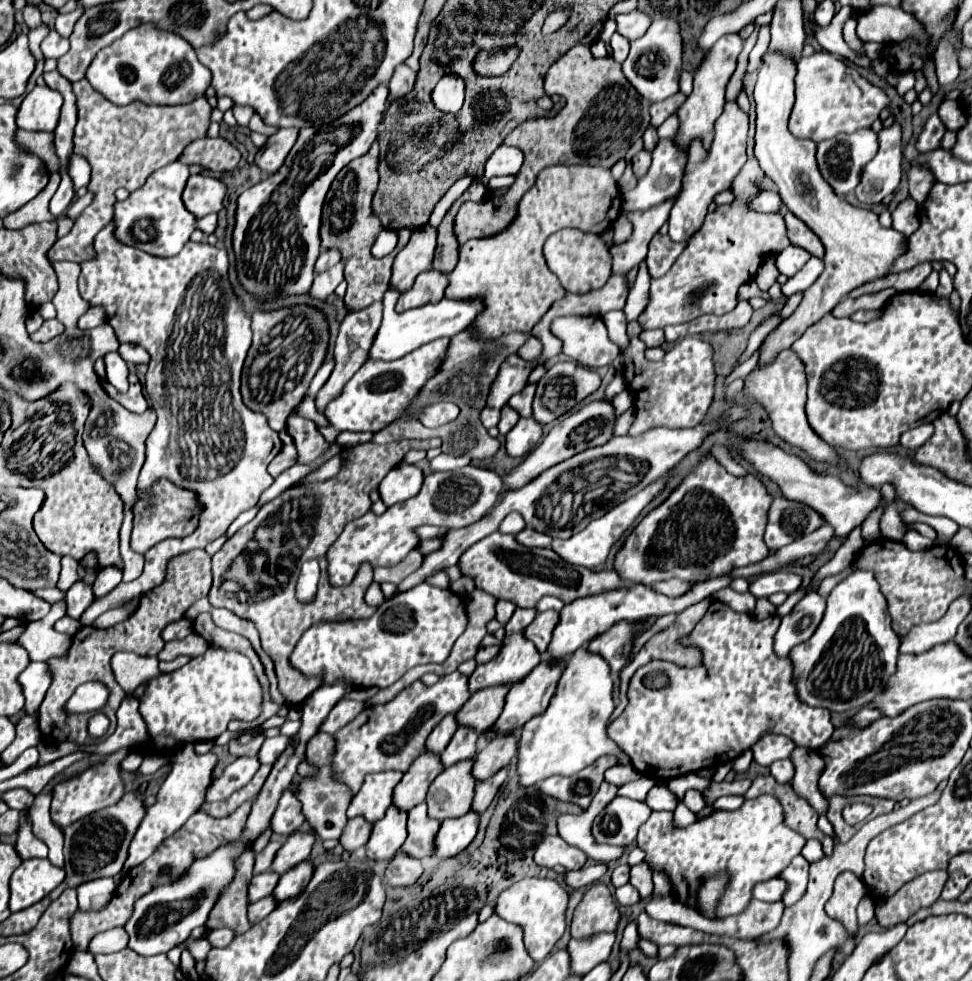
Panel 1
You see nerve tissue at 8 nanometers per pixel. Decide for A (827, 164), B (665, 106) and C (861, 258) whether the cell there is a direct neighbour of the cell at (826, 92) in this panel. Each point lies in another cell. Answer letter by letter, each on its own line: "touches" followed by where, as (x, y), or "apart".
A: touches (843, 132)
B: apart
C: touches (792, 108)

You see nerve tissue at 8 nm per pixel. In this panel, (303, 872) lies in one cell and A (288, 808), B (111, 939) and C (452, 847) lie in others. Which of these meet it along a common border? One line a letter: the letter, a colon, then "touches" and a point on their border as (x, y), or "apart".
A: apart
B: apart
C: apart

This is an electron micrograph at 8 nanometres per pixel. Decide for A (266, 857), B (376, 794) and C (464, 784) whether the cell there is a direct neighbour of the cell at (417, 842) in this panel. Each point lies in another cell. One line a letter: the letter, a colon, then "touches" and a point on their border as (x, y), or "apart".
A: apart
B: apart
C: touches (430, 816)

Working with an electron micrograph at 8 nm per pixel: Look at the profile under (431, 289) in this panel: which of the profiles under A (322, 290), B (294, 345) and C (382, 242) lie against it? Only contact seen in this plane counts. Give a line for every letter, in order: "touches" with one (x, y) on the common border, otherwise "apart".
A: apart
B: apart
C: apart

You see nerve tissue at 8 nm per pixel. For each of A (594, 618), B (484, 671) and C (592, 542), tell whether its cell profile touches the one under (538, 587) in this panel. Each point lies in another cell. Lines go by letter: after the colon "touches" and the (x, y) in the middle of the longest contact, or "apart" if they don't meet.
A: touches (595, 594)
B: touches (526, 608)
C: touches (571, 563)

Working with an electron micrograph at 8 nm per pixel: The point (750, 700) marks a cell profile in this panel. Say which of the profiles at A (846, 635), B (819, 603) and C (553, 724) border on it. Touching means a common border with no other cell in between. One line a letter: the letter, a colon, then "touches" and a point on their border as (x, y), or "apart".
A: touches (796, 692)
B: touches (773, 643)
C: touches (617, 742)

